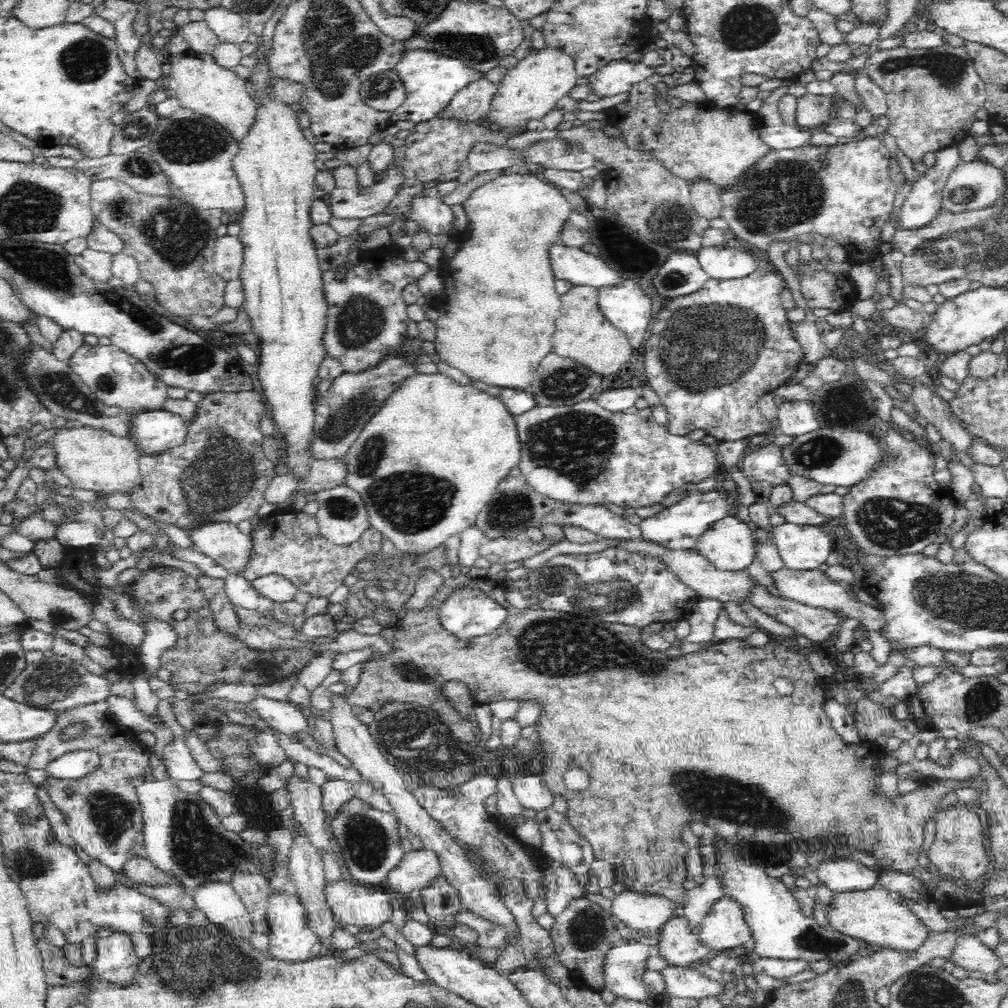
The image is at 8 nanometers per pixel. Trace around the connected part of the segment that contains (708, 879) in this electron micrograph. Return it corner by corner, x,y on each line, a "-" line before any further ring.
716,874
706,875
702,884
687,890
686,904
680,915
687,918
687,927
692,934
699,934
705,916
720,896
722,894

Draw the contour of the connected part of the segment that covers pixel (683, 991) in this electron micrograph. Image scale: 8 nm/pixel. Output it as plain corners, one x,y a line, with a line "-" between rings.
667,966
661,974
666,980
668,994
671,997
692,998
702,1000
703,998
720,998
726,994
728,986
724,982
712,980
695,969
687,967

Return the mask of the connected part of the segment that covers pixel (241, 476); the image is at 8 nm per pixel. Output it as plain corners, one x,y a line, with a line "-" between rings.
253,389
250,391
242,392
211,392
207,394
200,400
200,402
195,404
197,409
195,410
195,415
190,419
185,421
186,434
182,444
175,446
174,448
169,448
168,450
162,451
157,455
142,455
140,457
140,473
142,473
142,485
139,485
135,491
130,495
130,504
132,507
140,510
142,515
148,516
154,522
162,522
162,524
168,524
168,526
176,526
180,530
184,530
187,534
194,531
195,529
201,528
205,525
225,523
232,524
238,527
240,522
244,520
251,521
254,516
258,513
258,510
262,504
266,502
265,490
268,484
274,479
274,477
279,473
277,466
273,463
271,464
264,454
262,449
262,440
265,437
260,431
259,423
264,416
269,416
267,405
263,401
263,393
259,389

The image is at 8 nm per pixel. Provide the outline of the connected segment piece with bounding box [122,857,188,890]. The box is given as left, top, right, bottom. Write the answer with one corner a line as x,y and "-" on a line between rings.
134,857
127,859
122,866
126,871
129,882
140,883
148,886
179,886
183,890
188,888
182,883
182,879
176,875
170,875
168,871
160,869
158,865
154,865
150,859

